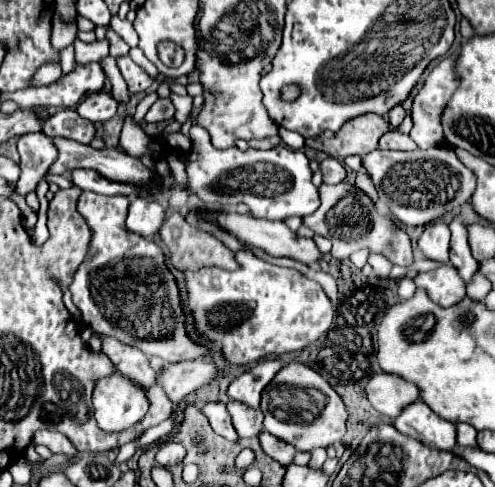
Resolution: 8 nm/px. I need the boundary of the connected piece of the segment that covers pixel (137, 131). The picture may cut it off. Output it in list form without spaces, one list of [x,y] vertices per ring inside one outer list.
[[[129,115],[125,117],[125,123],[123,123],[123,131],[121,131],[121,139],[119,139],[119,145],[125,153],[129,153],[131,157],[139,157],[141,153],[147,151],[147,143],[149,143],[149,137],[145,135],[145,131],[135,123],[135,119]]]

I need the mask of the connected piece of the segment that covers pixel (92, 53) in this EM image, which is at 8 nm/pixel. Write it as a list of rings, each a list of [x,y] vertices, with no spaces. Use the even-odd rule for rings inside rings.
[[[75,41],[75,61],[77,63],[91,63],[91,61],[99,61],[103,57],[109,55],[109,41],[93,41],[93,43],[83,43],[83,41]]]

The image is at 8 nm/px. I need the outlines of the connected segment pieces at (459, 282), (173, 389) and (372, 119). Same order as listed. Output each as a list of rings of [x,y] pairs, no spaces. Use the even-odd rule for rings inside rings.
[[[441,265],[427,273],[417,273],[415,285],[425,289],[429,299],[441,307],[451,307],[465,297],[465,283],[453,265]]]
[[[193,359],[181,363],[167,363],[157,375],[157,385],[163,387],[165,395],[169,395],[173,403],[179,403],[185,399],[185,395],[209,383],[213,377],[215,365],[205,359]]]
[[[365,113],[361,117],[349,119],[339,131],[325,131],[317,137],[307,139],[307,145],[325,151],[329,157],[345,159],[349,155],[367,155],[377,147],[377,141],[387,133],[389,125],[383,117],[375,113]]]

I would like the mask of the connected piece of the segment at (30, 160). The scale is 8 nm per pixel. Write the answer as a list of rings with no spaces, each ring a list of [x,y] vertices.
[[[25,133],[17,141],[17,151],[21,157],[19,161],[21,175],[19,175],[15,193],[25,197],[37,187],[41,177],[47,173],[51,163],[57,159],[57,149],[47,135]]]

